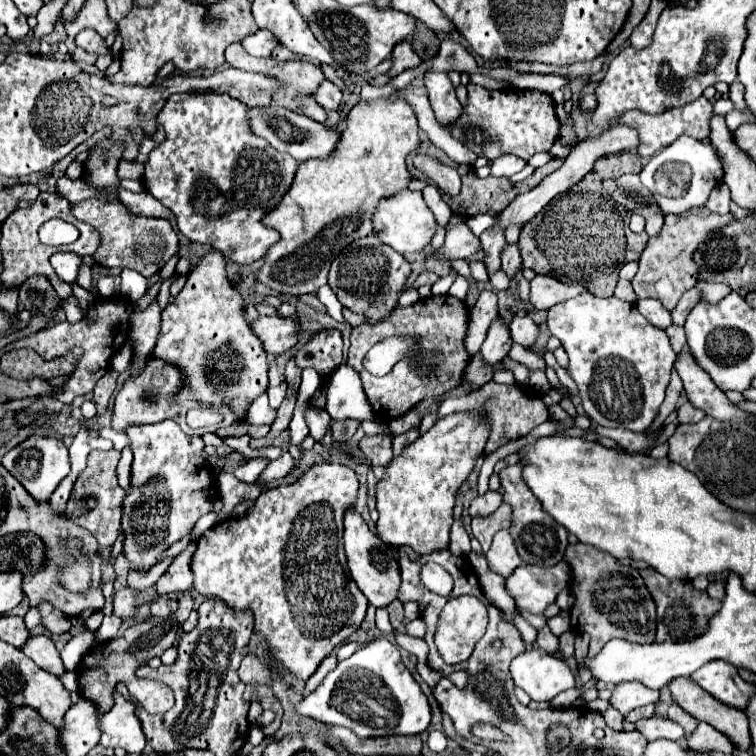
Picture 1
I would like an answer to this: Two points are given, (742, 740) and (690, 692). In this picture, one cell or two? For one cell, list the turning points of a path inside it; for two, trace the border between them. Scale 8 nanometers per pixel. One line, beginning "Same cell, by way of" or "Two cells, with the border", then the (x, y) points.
Same cell, by way of (712, 716)

